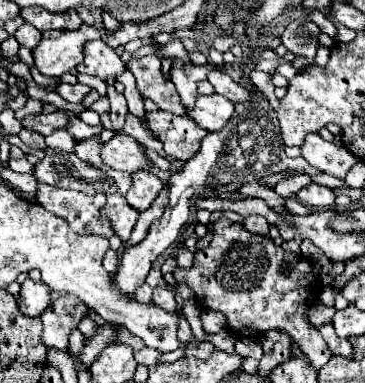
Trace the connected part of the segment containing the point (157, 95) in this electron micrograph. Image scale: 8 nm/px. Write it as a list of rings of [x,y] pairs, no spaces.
[[[143,57],[139,61],[129,61],[129,69],[137,79],[137,89],[143,97],[157,103],[159,109],[171,111],[175,115],[185,115],[185,107],[179,103],[175,85],[161,75],[157,57]]]

